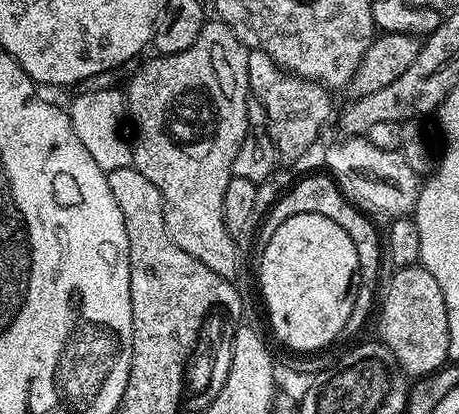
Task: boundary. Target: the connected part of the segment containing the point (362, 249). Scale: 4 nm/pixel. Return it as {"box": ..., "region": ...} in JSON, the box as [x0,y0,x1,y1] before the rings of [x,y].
{"box":[258,175,381,337],"region":[[[330,175],[324,176],[307,176],[304,180],[299,180],[271,209],[267,212],[267,217],[258,225],[260,241],[266,242],[269,238],[273,238],[273,234],[277,234],[277,226],[281,226],[281,222],[285,222],[289,218],[293,218],[297,214],[321,214],[325,218],[329,218],[329,222],[337,222],[337,226],[341,226],[341,230],[345,230],[345,234],[349,234],[349,238],[353,238],[353,246],[357,250],[357,262],[359,263],[359,271],[357,273],[358,285],[357,291],[353,296],[351,313],[345,322],[342,335],[344,337],[351,336],[354,332],[359,332],[363,328],[363,323],[367,320],[367,315],[371,312],[371,303],[377,300],[377,285],[379,283],[379,267],[381,259],[381,232],[371,225],[371,220],[364,209],[354,205],[347,199],[344,189],[338,188],[336,181]]]}

